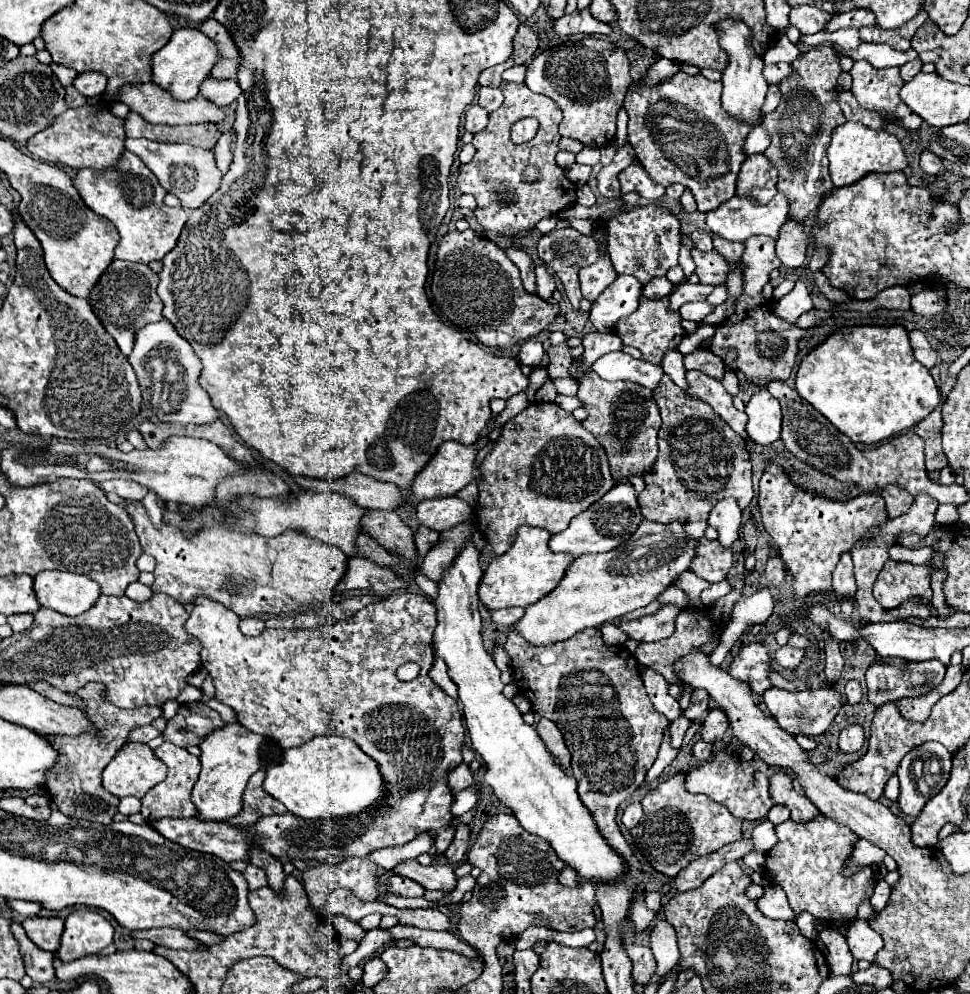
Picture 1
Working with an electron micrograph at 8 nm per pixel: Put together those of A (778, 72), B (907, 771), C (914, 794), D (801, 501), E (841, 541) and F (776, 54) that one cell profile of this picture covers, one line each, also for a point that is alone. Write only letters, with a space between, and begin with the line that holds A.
A
B C
D E
F

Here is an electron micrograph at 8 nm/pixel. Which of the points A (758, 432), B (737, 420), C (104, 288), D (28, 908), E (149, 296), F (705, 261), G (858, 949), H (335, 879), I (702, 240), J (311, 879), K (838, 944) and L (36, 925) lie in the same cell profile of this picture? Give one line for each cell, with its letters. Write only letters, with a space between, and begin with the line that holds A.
A
B
C E
D
F
G
H J
I
K
L

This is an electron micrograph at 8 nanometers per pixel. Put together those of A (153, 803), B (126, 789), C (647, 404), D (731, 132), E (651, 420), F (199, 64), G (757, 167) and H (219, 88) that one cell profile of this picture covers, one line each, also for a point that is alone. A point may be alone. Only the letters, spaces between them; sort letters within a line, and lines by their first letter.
A
B
C E
D
F
G
H

